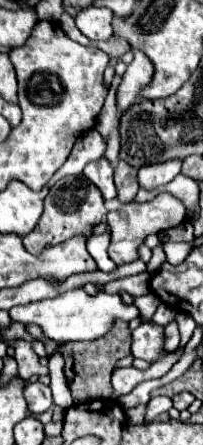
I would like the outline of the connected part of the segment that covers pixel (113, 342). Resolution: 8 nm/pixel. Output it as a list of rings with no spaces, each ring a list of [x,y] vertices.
[[[115,323],[113,331],[109,335],[97,339],[97,341],[69,341],[69,343],[57,343],[53,339],[47,339],[43,331],[37,325],[27,325],[27,333],[35,339],[45,343],[47,357],[51,357],[55,351],[59,351],[65,359],[65,377],[69,383],[69,389],[73,393],[75,403],[87,403],[93,399],[111,399],[113,387],[111,387],[111,371],[115,363],[131,353],[131,329],[129,323]]]

